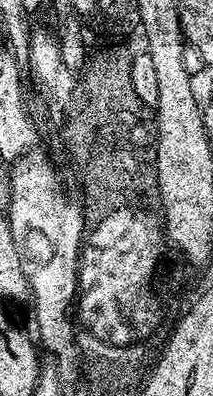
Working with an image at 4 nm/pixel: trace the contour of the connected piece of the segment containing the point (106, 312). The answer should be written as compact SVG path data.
M140 209L134 212L118 212L110 218L105 217L101 223L94 225L82 241L78 264L79 320L84 324L85 332L101 342L127 344L135 336L147 336L151 324L155 324L155 300L147 292L147 280L151 280L151 268L155 268L155 256L159 254L159 233L155 222L143 216Z

